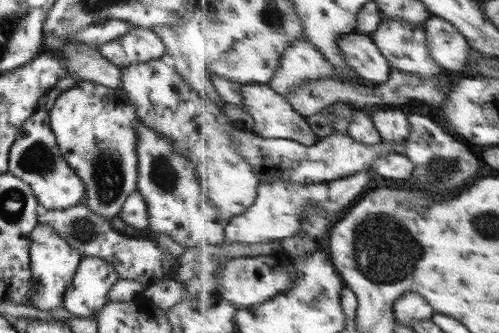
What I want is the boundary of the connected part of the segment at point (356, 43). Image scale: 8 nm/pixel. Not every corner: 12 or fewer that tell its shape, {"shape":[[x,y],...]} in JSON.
{"shape":[[372,35],[339,40],[348,64],[365,80],[391,80],[391,61]]}

